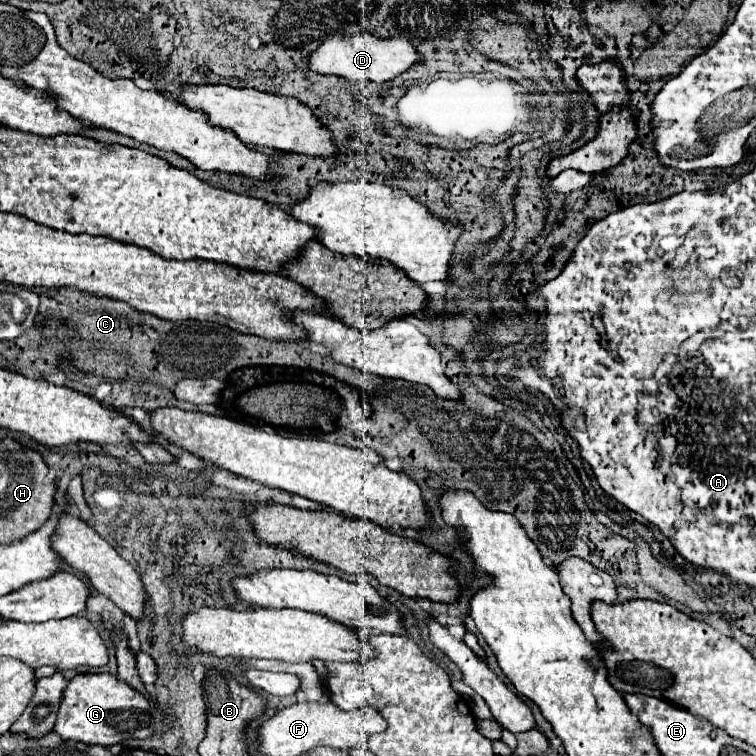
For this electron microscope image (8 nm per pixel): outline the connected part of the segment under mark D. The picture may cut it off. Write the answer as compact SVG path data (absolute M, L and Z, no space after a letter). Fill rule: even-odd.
M356 33L352 37L342 37L342 41L324 41L316 51L312 51L308 69L318 75L336 75L348 83L372 81L386 83L396 75L408 71L422 61L416 47L404 37L378 37L372 33Z

